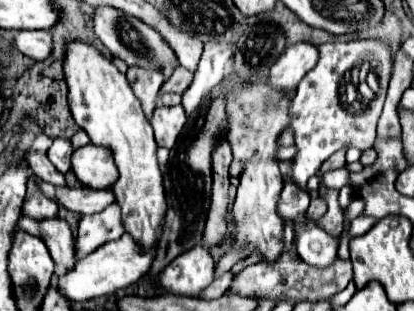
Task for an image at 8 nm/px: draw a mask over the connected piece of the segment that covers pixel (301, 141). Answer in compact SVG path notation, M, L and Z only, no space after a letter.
M363 39L349 43L323 43L317 49L319 49L319 63L299 83L289 109L289 129L295 135L295 147L297 147L291 171L293 171L293 183L301 191L307 191L307 179L317 175L319 167L335 151L345 147L355 147L365 151L373 147L377 119L381 115L387 85L391 79L391 53L389 47L383 45L381 41Z

